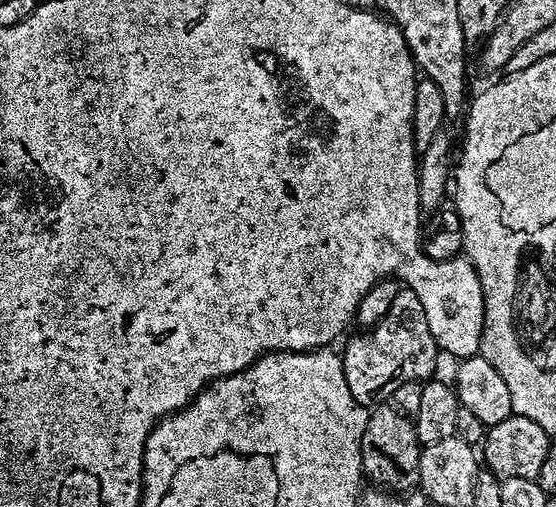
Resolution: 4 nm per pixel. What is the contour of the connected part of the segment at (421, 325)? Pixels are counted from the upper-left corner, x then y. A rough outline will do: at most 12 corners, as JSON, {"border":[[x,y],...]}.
{"border":[[398,289],[387,316],[340,351],[359,405],[424,383],[439,349],[422,301]]}

